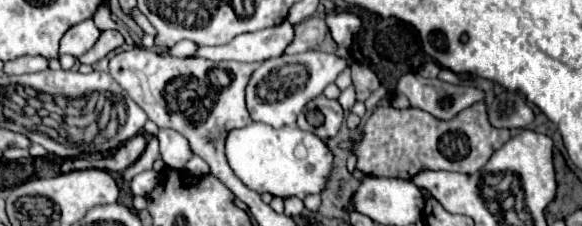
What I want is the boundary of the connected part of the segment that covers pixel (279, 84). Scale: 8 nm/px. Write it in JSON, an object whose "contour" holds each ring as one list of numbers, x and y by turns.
{"contour":[[319,50,269,58,255,70,255,74,247,84,247,110,253,120,265,122,273,128,291,126,295,124,297,114,303,110,303,106,315,96,319,96,327,84,335,82,335,78,345,66,347,66,347,58,325,54]]}

